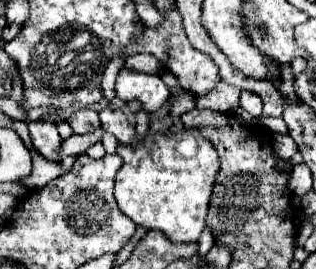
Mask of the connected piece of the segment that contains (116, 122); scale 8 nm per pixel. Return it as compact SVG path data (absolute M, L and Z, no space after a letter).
M130 101L126 103L124 109L116 111L110 107L104 107L100 111L100 121L104 131L112 133L120 145L132 145L136 139L136 131L134 131L134 113L140 111L140 103Z

